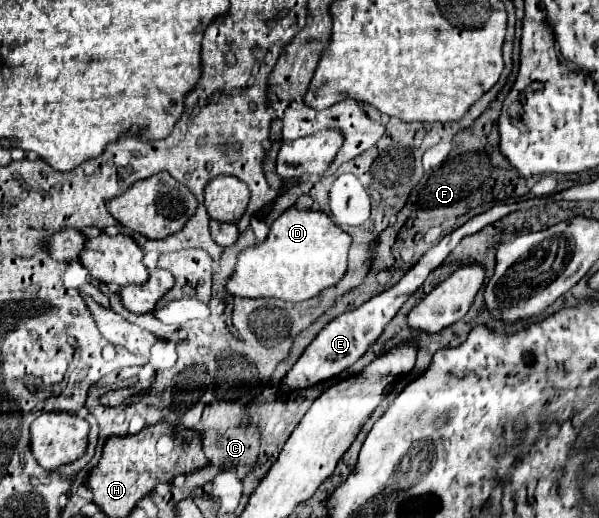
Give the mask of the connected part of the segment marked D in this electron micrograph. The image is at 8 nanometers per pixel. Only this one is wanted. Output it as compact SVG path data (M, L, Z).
M296 206L288 208L274 220L262 244L242 252L226 288L230 294L242 298L278 298L284 302L310 300L344 278L350 244L352 238L338 228L328 214Z

